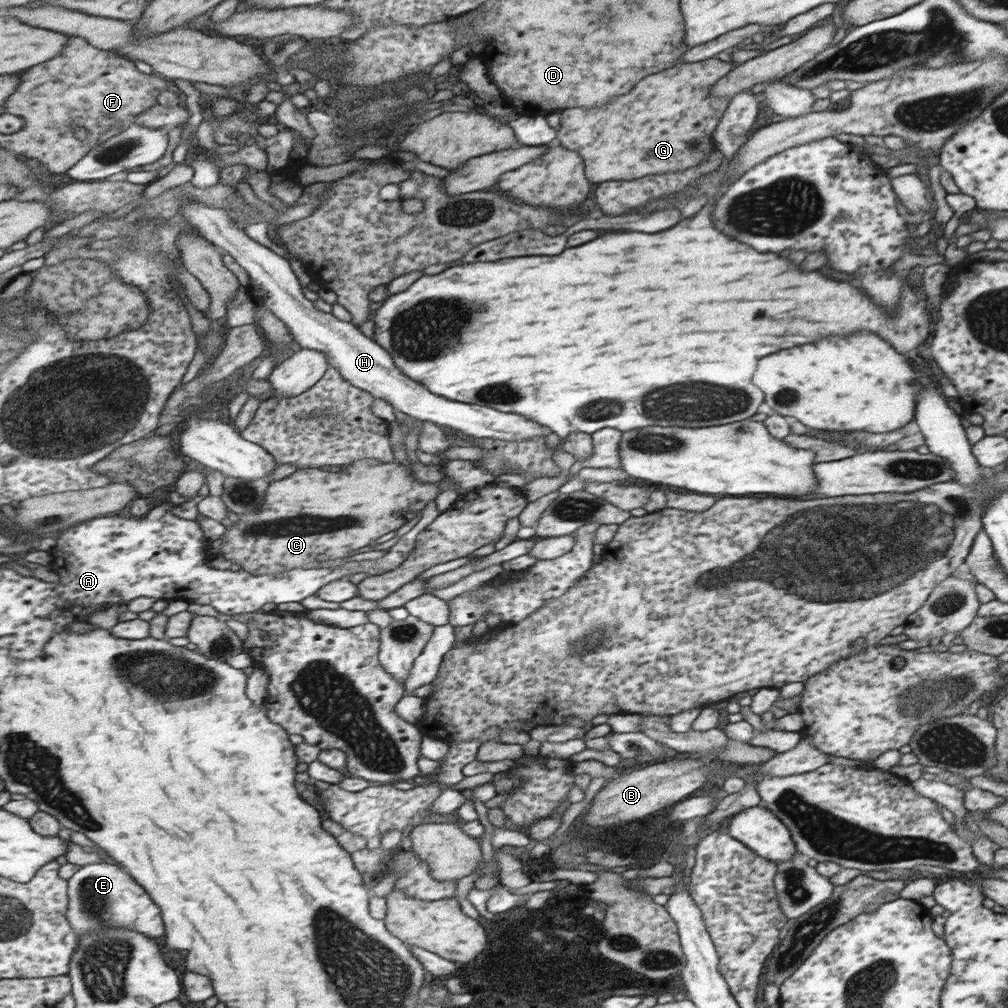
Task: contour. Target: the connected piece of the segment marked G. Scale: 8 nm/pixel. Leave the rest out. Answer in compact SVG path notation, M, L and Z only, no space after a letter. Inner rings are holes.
M724 56L676 64L642 79L633 87L630 96L622 94L614 104L563 109L556 142L580 153L590 180L596 183L638 180L696 166L712 149L718 149L713 136L731 100L713 96L712 88L718 79L733 70L734 65ZM642 106L650 110L650 114L644 114Z

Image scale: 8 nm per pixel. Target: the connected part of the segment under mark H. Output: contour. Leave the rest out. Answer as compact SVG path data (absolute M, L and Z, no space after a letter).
M186 198L181 205L181 210L181 214L185 214L189 221L201 230L202 235L221 248L224 253L230 253L236 257L237 261L250 273L251 287L256 295L293 330L299 347L325 352L329 356L331 366L338 368L350 384L370 393L374 399L386 400L398 412L417 420L431 421L447 430L453 432L458 430L472 437L523 441L547 437L551 433L546 426L542 427L520 414L506 414L506 412L498 412L494 408L486 408L478 404L452 402L452 400L446 400L442 396L428 392L418 382L406 378L396 368L390 354L372 338L366 337L358 326L342 321L340 317L334 315L334 312L323 312L316 308L314 301L306 298L304 286L292 268L290 257L280 256L272 248L250 238L226 209L211 207L207 203Z

